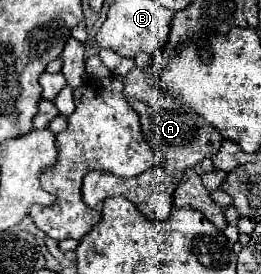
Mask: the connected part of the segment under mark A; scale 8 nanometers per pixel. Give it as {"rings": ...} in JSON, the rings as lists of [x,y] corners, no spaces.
{"rings":[[[135,67],[133,71],[129,71],[129,75],[123,79],[123,83],[125,83],[127,99],[131,101],[133,109],[141,117],[141,129],[143,129],[145,141],[151,145],[151,149],[157,155],[163,155],[163,161],[161,161],[161,165],[157,163],[153,169],[147,169],[137,177],[117,177],[113,173],[91,171],[83,179],[83,187],[81,187],[83,203],[89,207],[97,207],[105,197],[123,195],[133,205],[137,205],[137,209],[143,215],[147,215],[149,219],[163,221],[169,217],[169,213],[173,209],[173,191],[175,191],[183,171],[189,167],[195,167],[205,157],[213,157],[215,149],[221,147],[223,137],[213,125],[199,119],[189,107],[179,105],[173,95],[163,93],[163,89],[159,89],[155,85],[155,81],[151,81],[151,75],[145,69]]]}

